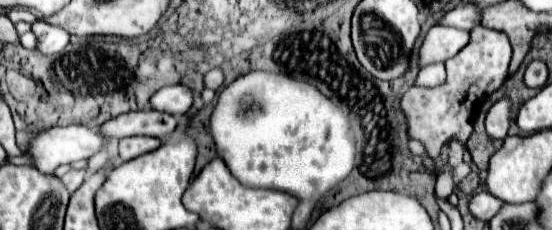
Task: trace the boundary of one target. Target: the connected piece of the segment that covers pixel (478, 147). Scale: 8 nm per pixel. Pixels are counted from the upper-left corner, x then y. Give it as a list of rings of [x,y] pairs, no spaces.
[[[492,93],[492,97],[488,97],[488,101],[480,107],[478,111],[478,117],[476,117],[476,123],[474,123],[474,131],[466,143],[476,167],[480,171],[486,171],[488,169],[488,161],[490,157],[500,149],[502,145],[502,139],[492,139],[486,135],[486,129],[484,129],[484,117],[486,117],[486,111],[488,111],[488,105],[492,105],[494,101],[498,101],[496,93]]]

